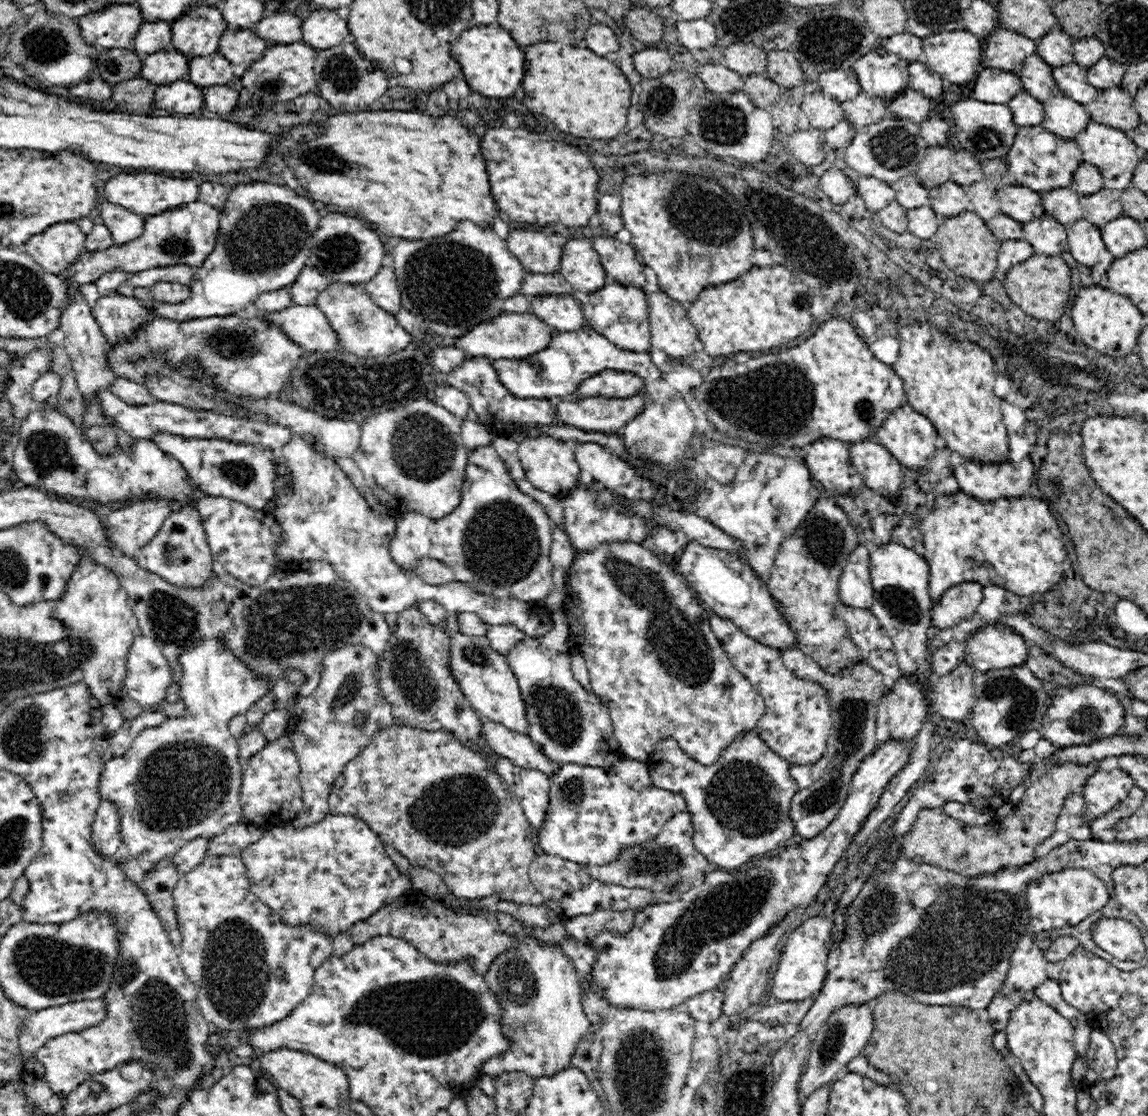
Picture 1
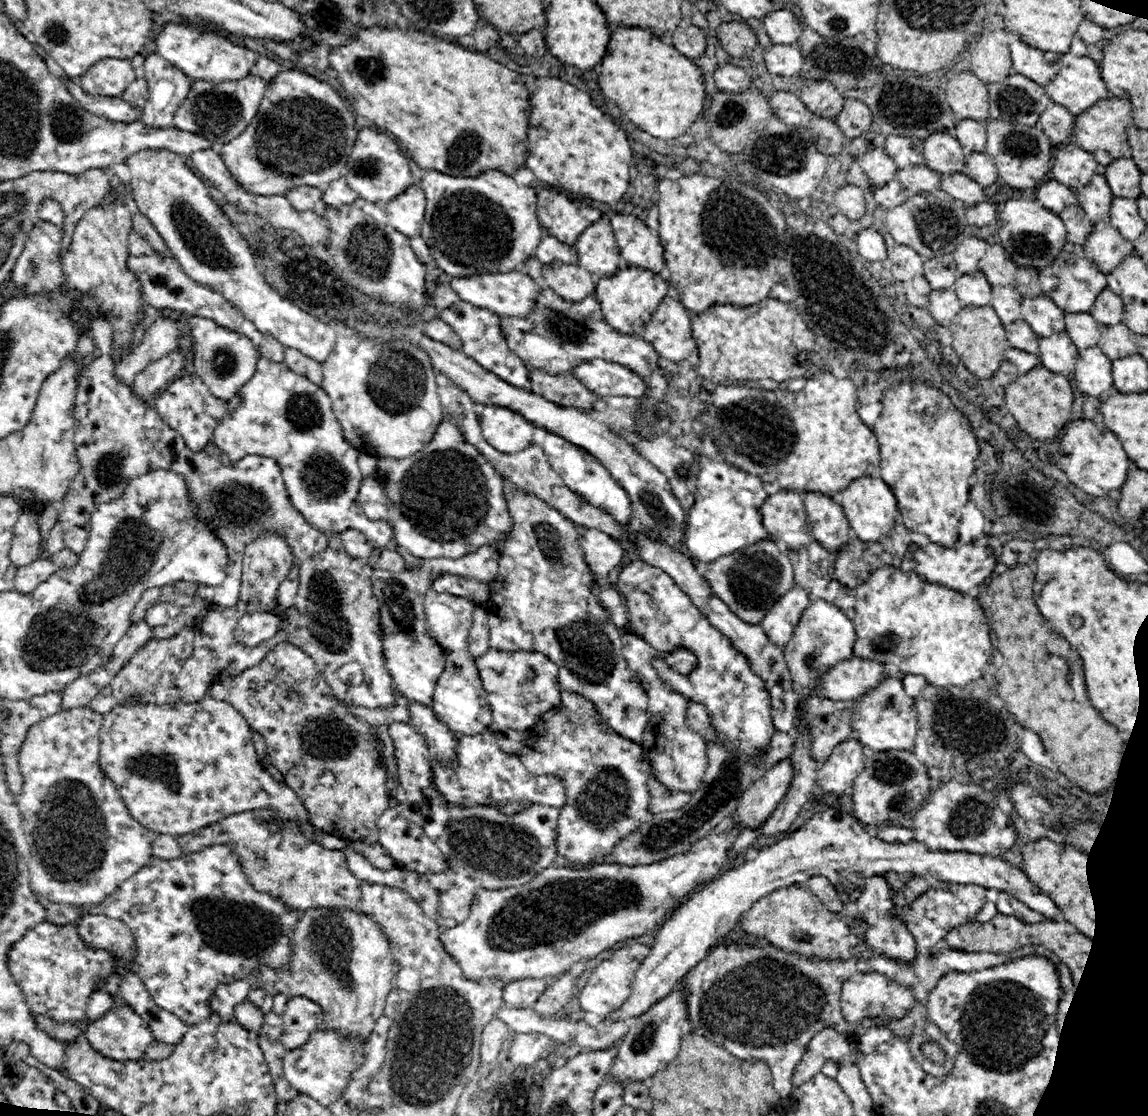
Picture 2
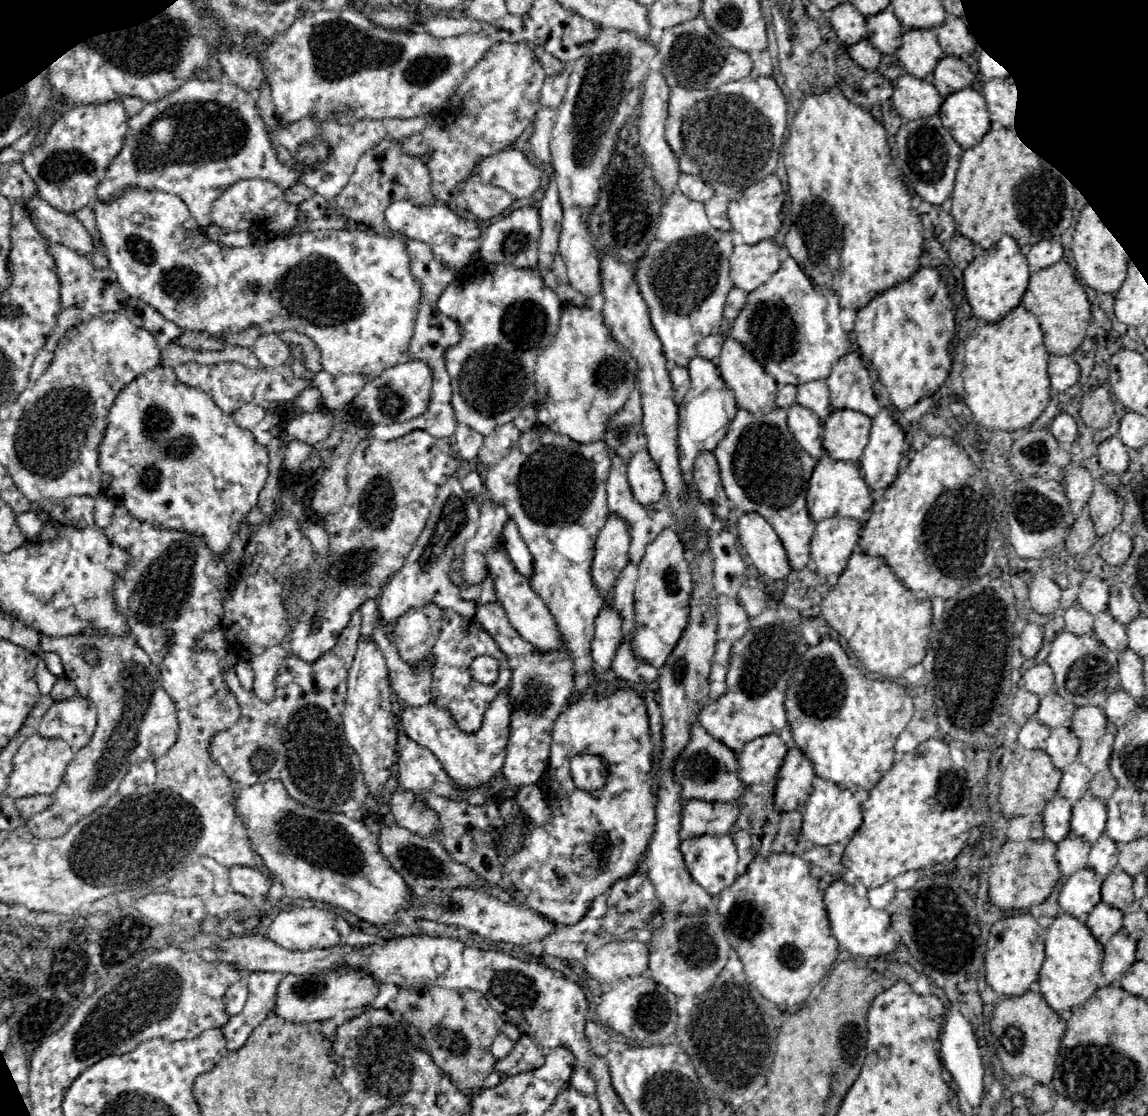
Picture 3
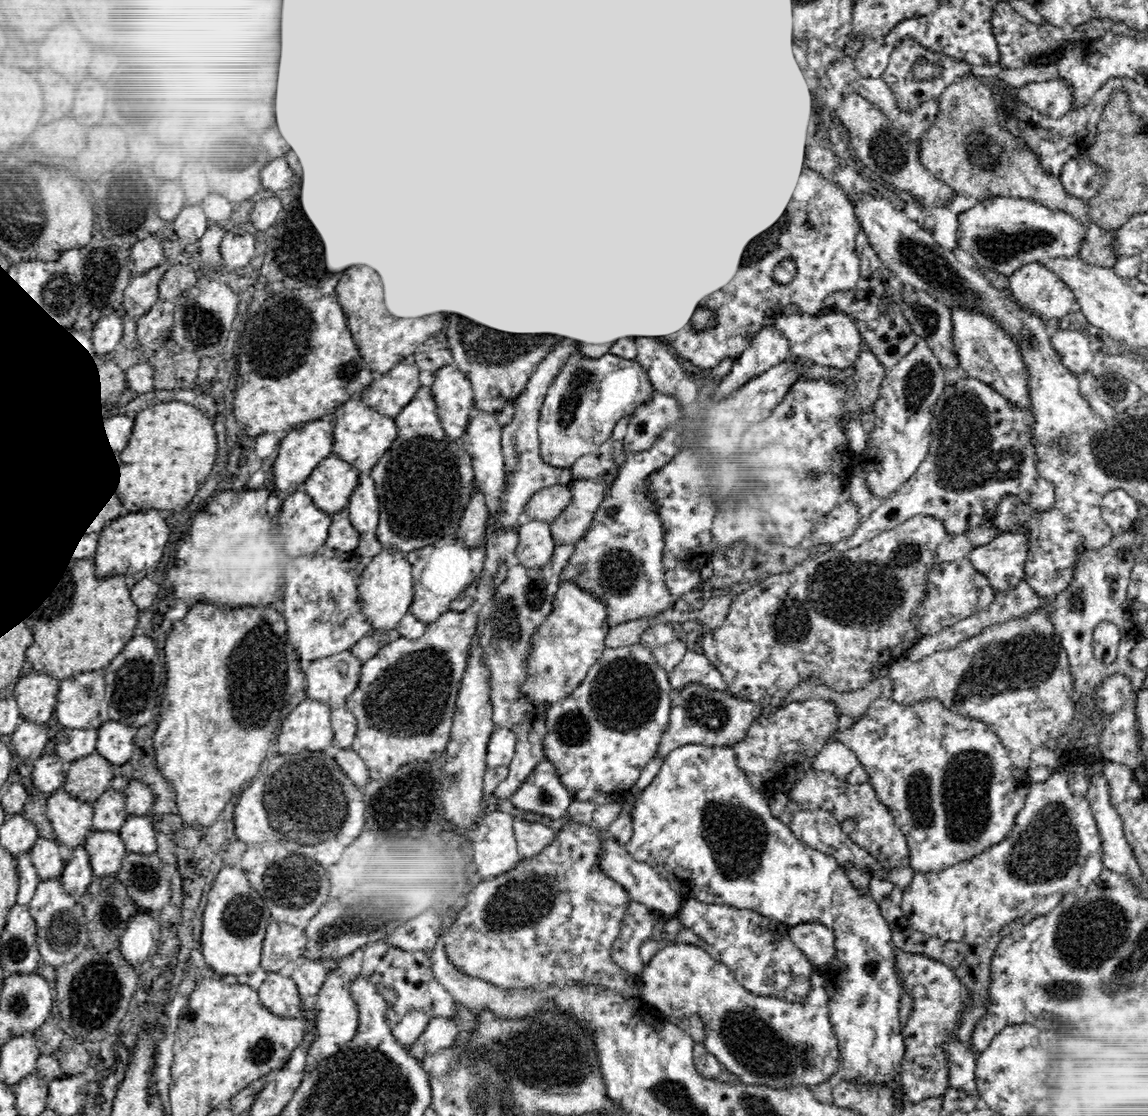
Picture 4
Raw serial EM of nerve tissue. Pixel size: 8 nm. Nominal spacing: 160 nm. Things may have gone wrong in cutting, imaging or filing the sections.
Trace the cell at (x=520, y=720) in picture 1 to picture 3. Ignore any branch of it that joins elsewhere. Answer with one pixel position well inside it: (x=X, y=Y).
(x=425, y=578)

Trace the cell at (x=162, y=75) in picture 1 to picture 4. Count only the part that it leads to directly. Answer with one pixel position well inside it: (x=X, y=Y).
(x=106, y=850)

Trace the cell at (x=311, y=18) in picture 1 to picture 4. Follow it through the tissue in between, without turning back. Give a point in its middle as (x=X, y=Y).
(x=81, y=703)

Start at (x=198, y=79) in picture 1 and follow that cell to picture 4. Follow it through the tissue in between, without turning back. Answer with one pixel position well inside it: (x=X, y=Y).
(x=110, y=813)

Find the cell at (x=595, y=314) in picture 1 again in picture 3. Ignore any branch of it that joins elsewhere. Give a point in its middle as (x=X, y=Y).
(x=836, y=489)

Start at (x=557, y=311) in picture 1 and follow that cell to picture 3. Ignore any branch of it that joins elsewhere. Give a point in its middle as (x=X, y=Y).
(x=804, y=424)

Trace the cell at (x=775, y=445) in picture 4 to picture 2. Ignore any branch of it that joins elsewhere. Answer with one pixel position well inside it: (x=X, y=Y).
(x=517, y=703)

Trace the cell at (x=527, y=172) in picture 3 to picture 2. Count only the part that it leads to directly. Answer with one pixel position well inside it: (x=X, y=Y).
(x=162, y=339)

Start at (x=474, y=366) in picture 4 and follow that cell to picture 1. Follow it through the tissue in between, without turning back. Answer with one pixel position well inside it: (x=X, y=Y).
(x=770, y=497)

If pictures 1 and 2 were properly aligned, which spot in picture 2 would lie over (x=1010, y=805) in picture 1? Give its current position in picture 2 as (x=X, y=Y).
(x=859, y=891)

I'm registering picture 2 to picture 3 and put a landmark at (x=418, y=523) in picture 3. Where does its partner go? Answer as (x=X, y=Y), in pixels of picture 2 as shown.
(x=382, y=625)

